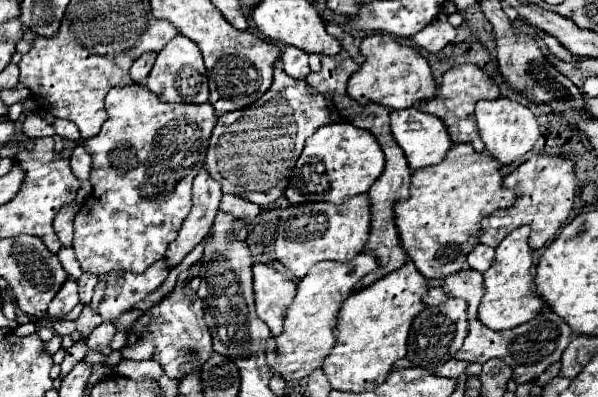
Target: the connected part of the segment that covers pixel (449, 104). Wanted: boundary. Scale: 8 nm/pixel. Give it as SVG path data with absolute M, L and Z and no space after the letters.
M458 64L458 66L450 68L444 74L438 94L434 98L430 98L430 100L422 100L418 108L422 112L428 112L428 114L434 114L434 116L442 118L444 124L448 126L452 142L472 142L472 146L482 152L484 142L480 140L476 122L474 122L474 104L478 100L482 100L482 98L484 100L494 100L498 96L500 96L498 86L492 82L492 78L480 66L476 66L476 64Z

